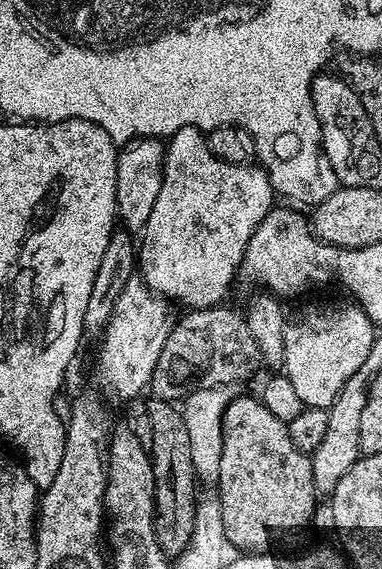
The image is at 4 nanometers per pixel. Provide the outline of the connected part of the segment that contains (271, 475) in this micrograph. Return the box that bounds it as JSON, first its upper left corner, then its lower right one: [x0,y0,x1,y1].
[217,396,317,551]

